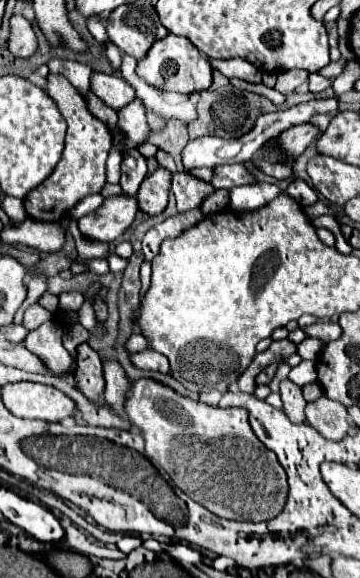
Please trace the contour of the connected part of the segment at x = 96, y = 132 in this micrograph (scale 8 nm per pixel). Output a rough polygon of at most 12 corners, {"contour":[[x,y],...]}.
{"contour":[[49,74],[67,122],[55,172],[27,194],[25,212],[59,222],[105,182],[111,132],[85,98]]}

